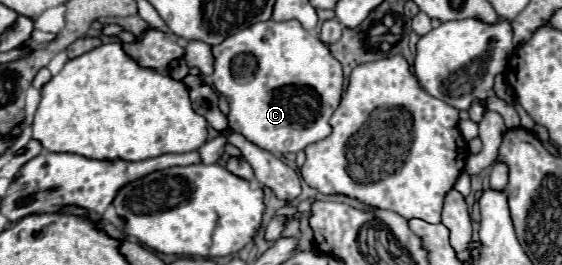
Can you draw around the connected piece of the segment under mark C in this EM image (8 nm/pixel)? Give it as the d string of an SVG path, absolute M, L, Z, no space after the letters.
M298 20L288 22L256 22L222 44L212 48L216 64L212 74L212 86L226 96L230 104L228 112L228 130L242 134L252 144L268 150L276 156L288 152L300 152L308 144L326 138L332 132L328 124L330 116L340 104L344 90L344 74L340 62L332 56L330 48L310 30L304 30Z

